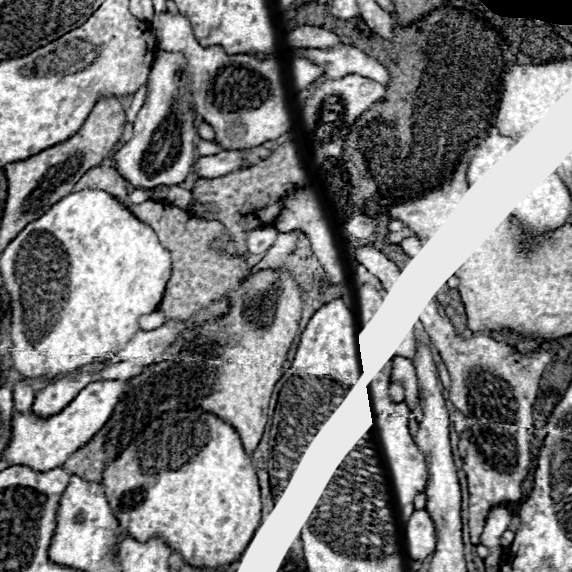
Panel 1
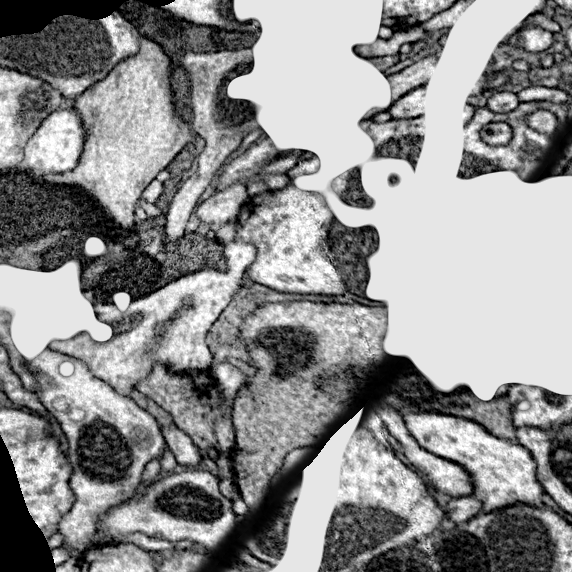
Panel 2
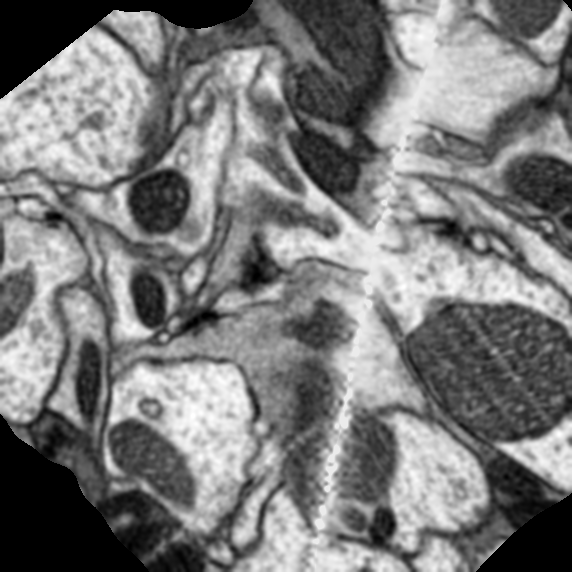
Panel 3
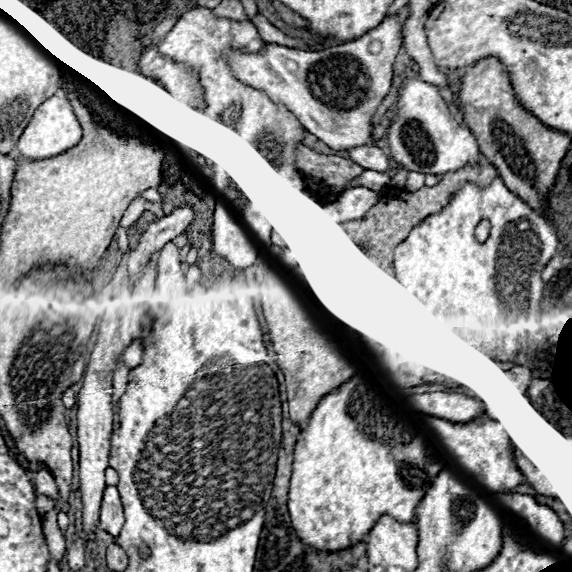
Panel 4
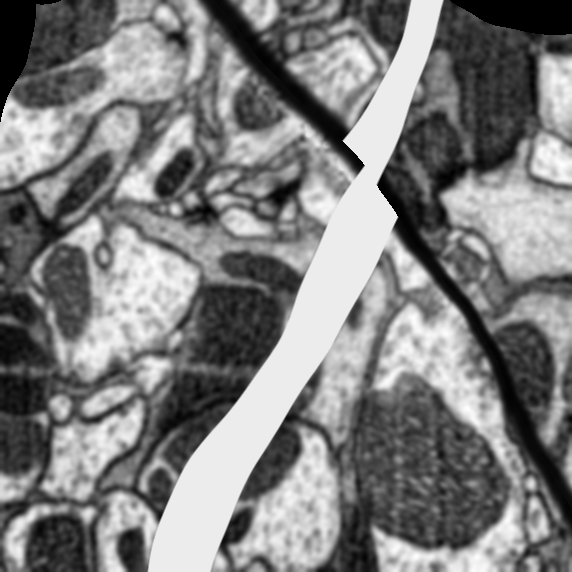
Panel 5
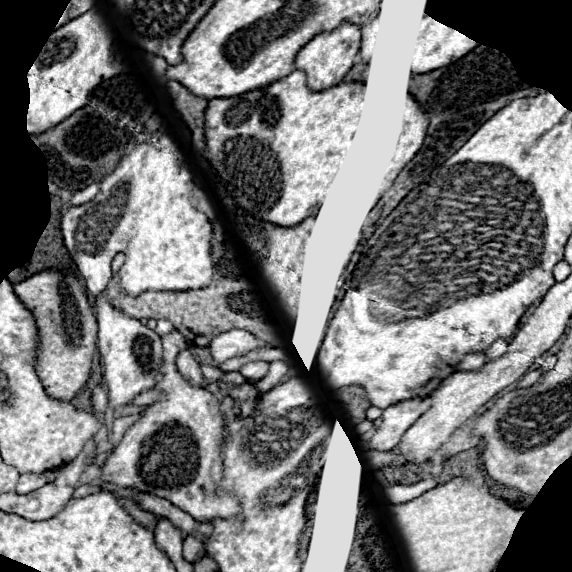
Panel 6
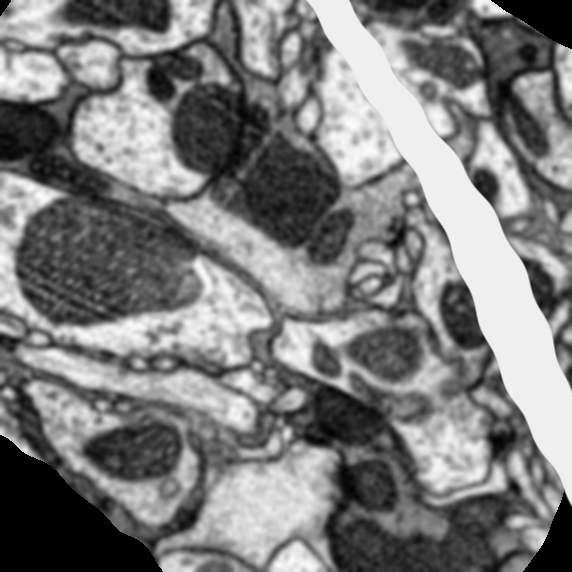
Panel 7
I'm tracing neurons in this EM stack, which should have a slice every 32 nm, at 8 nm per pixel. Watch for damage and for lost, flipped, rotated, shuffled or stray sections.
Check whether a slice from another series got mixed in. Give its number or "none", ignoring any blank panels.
none

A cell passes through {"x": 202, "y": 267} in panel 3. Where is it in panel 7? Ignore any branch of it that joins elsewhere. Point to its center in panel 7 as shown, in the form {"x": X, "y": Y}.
{"x": 413, "y": 243}

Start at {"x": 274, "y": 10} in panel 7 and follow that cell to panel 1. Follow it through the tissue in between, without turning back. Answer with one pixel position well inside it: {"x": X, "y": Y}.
{"x": 43, "y": 444}

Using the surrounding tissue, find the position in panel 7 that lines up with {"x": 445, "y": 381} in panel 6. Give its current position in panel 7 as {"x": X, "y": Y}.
{"x": 195, "y": 368}

